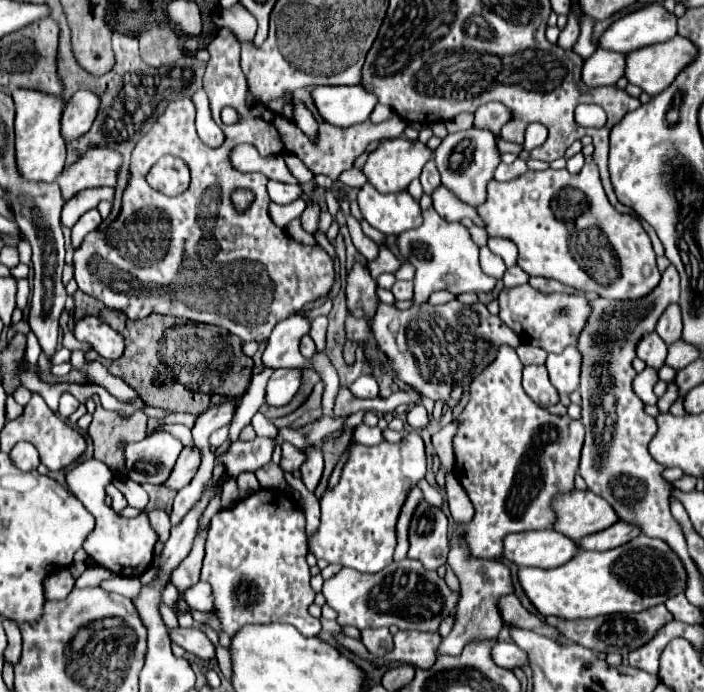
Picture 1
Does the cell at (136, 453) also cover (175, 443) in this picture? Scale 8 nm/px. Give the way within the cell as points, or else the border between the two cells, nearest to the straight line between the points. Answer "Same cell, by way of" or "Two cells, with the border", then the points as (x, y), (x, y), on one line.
Same cell, by way of (155, 445)

